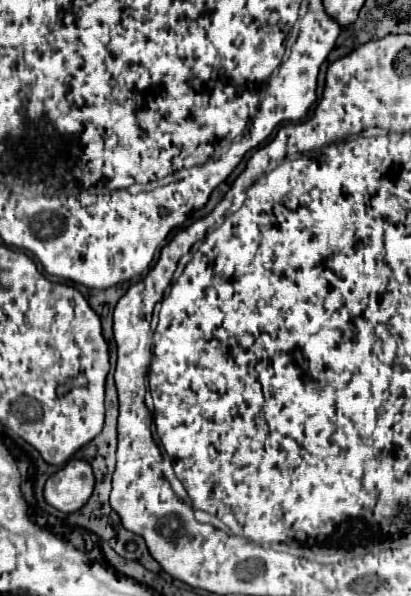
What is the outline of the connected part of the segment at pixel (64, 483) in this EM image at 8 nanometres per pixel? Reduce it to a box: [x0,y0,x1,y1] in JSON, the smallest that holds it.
[44,460,94,512]

